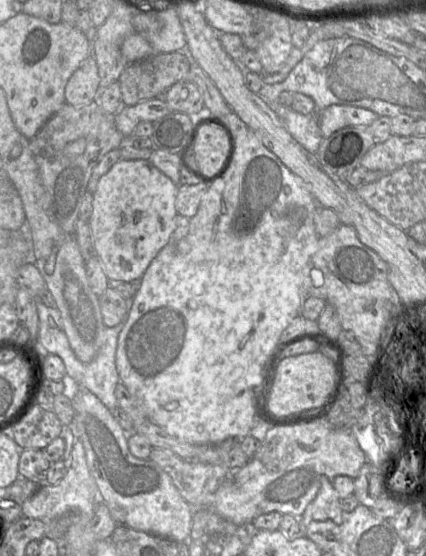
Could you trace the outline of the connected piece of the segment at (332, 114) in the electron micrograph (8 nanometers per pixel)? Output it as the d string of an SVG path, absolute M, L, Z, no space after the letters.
M331 105L318 113L323 138L342 128L368 126L379 117L371 110L348 105Z

